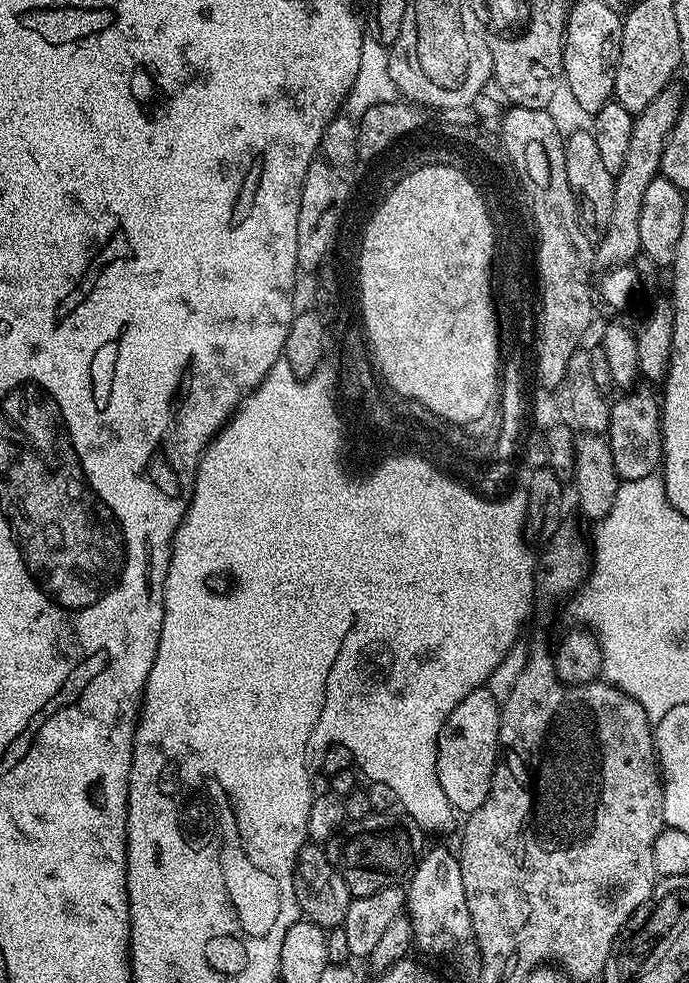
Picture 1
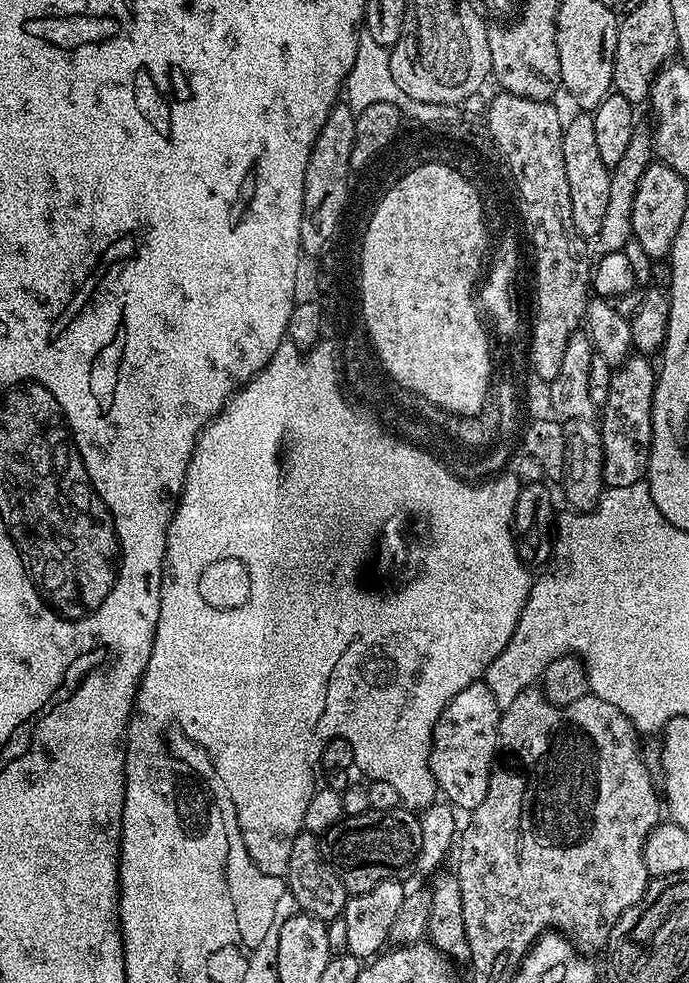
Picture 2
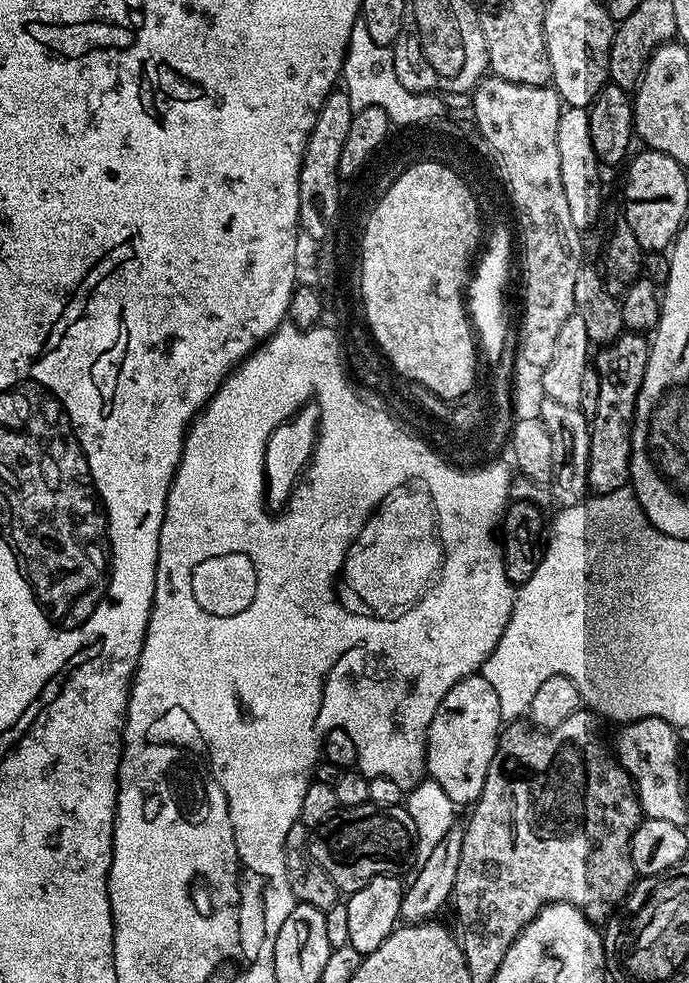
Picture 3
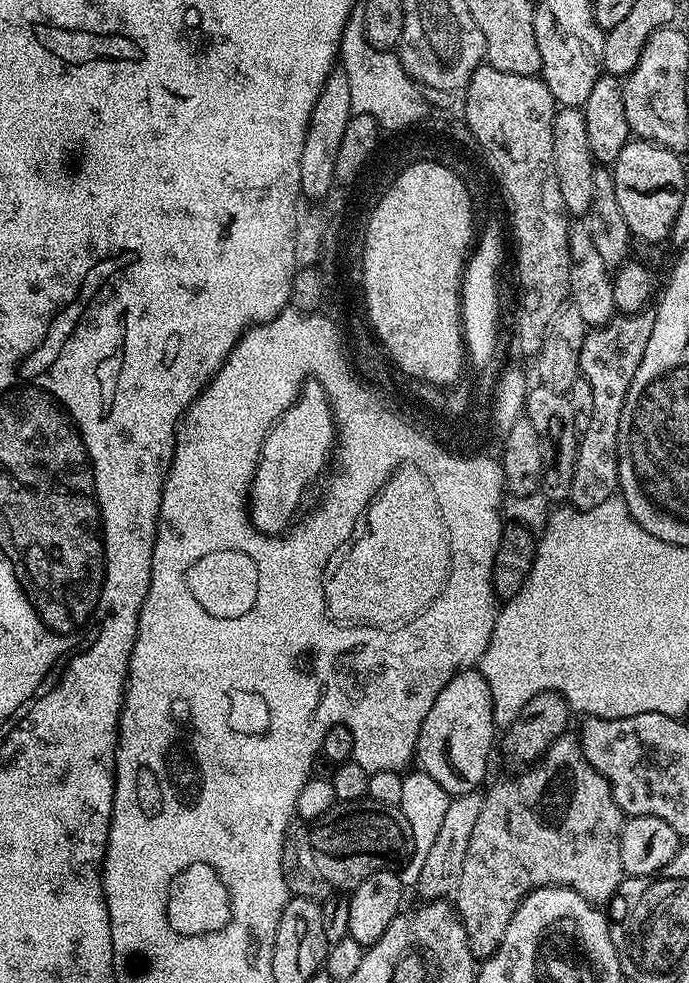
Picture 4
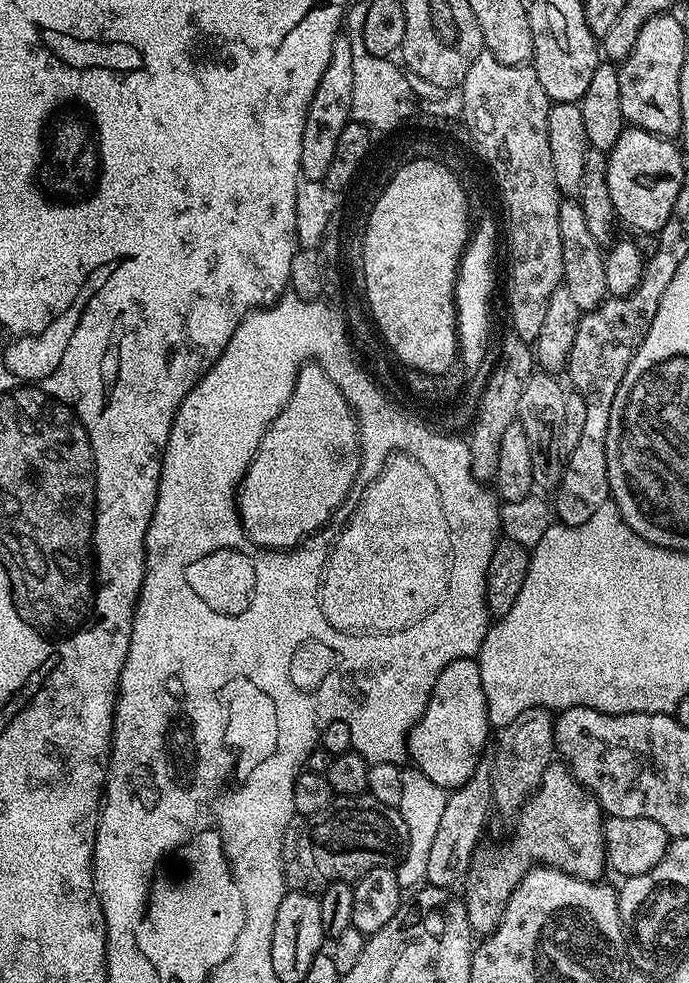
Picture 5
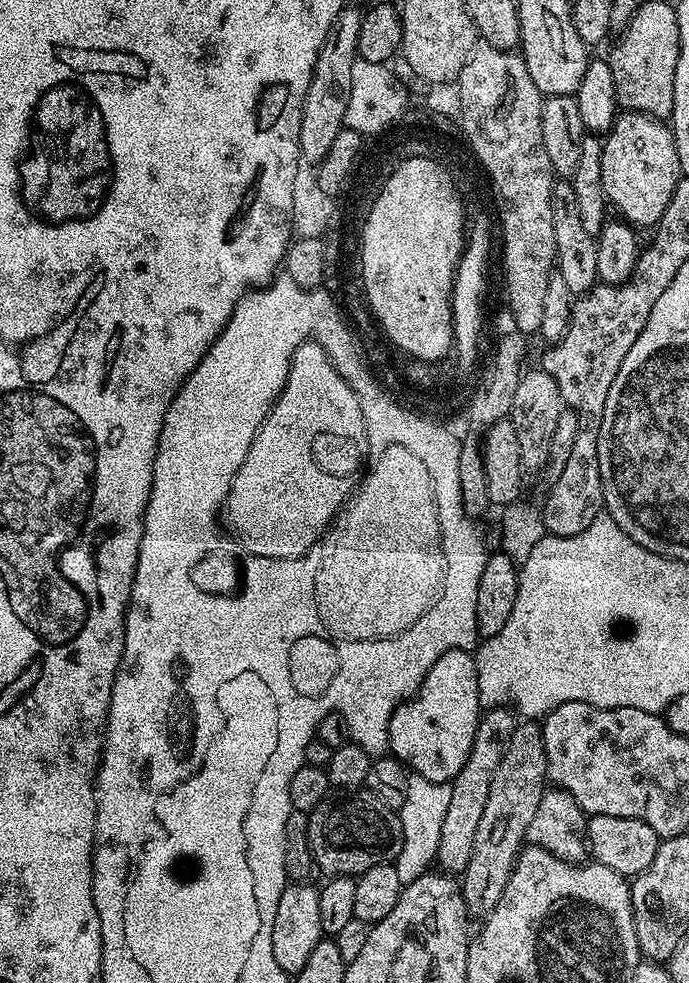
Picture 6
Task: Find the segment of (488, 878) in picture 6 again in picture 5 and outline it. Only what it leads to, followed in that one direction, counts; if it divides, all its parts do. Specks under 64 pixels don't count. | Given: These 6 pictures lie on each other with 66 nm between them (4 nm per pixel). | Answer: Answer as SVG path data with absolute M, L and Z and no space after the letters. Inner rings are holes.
M547 708L522 710L514 722L499 729L500 737L495 737L496 757L490 760L492 770L492 803L495 811L519 813L529 796L540 787L542 774L554 763L556 722Z

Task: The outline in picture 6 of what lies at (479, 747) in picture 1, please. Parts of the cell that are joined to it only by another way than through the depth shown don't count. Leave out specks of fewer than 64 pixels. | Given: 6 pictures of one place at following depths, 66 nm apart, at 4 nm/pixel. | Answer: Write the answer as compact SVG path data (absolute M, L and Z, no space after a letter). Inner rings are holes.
M462 648L450 650L434 662L416 695L394 710L388 731L391 755L422 778L447 784L470 758L481 715L475 655Z

